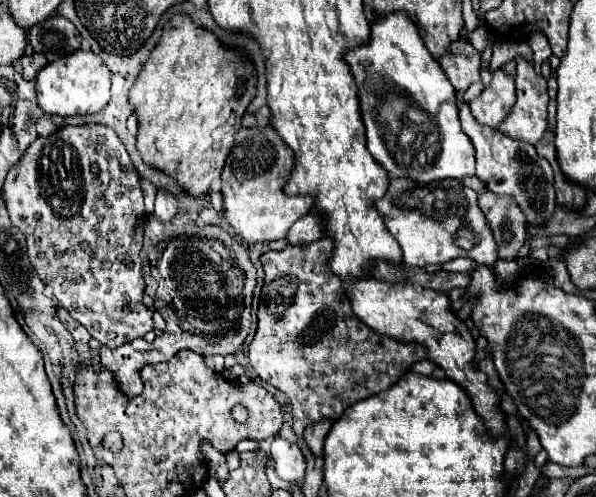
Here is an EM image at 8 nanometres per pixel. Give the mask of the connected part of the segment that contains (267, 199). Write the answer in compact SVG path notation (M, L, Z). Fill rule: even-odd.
M272 126L240 128L236 134L236 142L222 172L222 196L228 224L248 244L286 238L290 226L312 210L312 196L290 196L284 192L284 184L290 178L292 166L294 154Z

